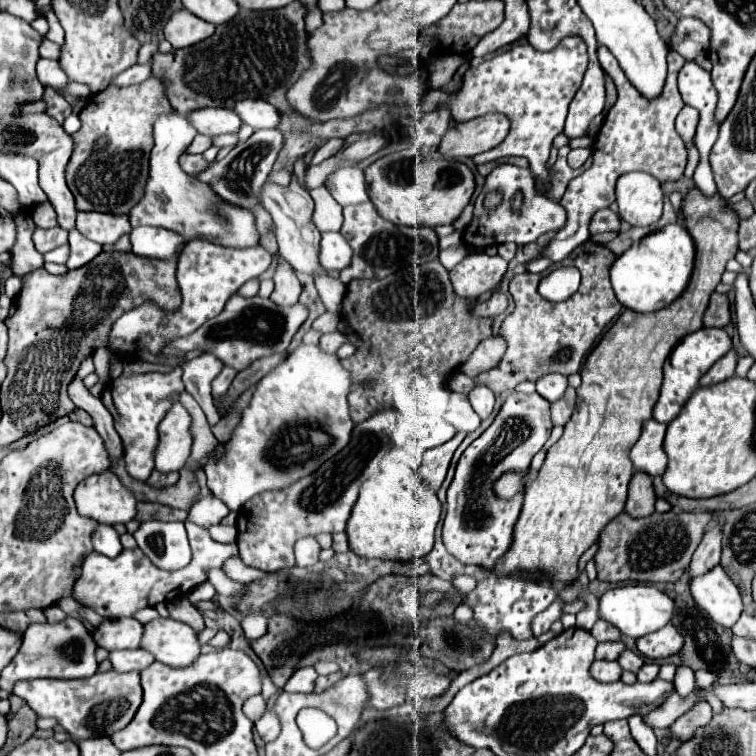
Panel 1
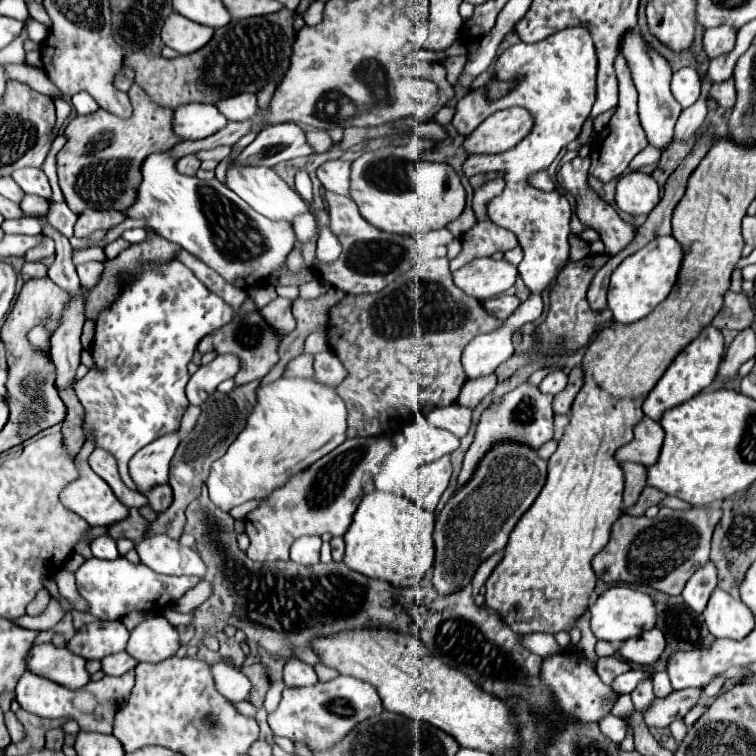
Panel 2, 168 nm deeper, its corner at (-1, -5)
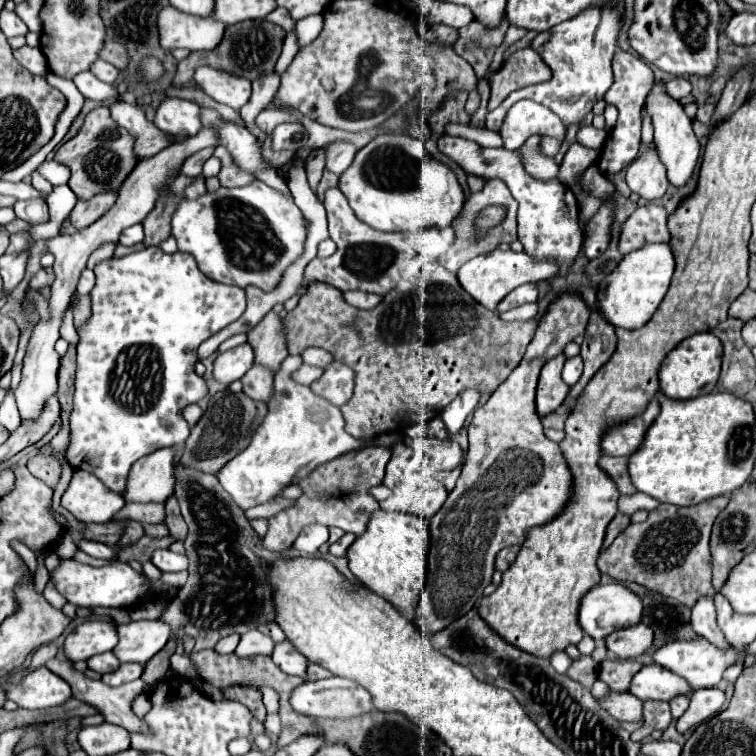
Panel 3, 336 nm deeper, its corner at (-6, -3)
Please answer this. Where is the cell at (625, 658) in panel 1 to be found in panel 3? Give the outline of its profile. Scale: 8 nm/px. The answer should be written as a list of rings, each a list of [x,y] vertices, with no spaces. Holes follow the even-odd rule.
[[[644,701],[642,703],[642,715],[644,715],[644,729],[646,733],[654,731],[654,729],[666,729],[672,721],[670,709],[666,701]]]

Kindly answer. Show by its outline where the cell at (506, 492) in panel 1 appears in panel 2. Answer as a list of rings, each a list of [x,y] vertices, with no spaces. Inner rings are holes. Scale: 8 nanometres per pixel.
[[[499,441],[495,443],[479,461],[477,469],[473,471],[473,477],[463,485],[459,491],[451,495],[447,505],[435,515],[435,563],[431,569],[431,583],[439,595],[457,593],[463,587],[467,587],[477,571],[477,567],[491,557],[495,551],[505,549],[509,533],[513,531],[515,523],[521,519],[521,515],[533,505],[539,491],[543,489],[547,479],[547,461],[539,457],[537,451],[533,451],[525,443],[517,441]]]

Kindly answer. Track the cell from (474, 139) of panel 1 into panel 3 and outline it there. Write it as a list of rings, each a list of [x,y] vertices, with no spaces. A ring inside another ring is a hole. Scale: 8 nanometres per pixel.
[[[518,101],[510,107],[500,127],[500,137],[504,139],[506,149],[518,149],[532,135],[550,135],[566,137],[566,129],[550,109],[534,101]]]

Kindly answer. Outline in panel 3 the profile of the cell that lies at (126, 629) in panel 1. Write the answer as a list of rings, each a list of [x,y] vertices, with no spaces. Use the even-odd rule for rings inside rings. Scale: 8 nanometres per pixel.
[[[86,619],[74,629],[74,633],[66,637],[64,653],[70,661],[86,661],[94,655],[112,651],[116,641],[118,633],[114,623]]]

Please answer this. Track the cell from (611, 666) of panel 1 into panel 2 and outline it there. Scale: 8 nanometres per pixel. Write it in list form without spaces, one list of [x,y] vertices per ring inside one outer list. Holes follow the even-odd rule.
[[[631,669],[631,671],[623,673],[623,675],[619,675],[619,679],[615,679],[615,683],[613,683],[611,687],[613,687],[615,693],[625,695],[625,693],[631,693],[631,691],[633,691],[641,681],[645,681],[645,679],[651,679],[651,673]]]

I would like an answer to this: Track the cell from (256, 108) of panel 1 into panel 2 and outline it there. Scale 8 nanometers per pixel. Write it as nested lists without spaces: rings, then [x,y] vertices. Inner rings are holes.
[[[241,93],[241,95],[233,95],[233,97],[227,97],[227,99],[221,99],[215,107],[227,119],[231,119],[231,121],[243,121],[243,119],[249,119],[251,115],[255,115],[255,111],[257,111],[257,99],[255,99],[255,95]]]

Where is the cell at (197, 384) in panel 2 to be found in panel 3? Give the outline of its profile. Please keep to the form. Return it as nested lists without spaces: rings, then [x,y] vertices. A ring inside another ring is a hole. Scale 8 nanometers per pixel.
[[[248,343],[238,345],[226,353],[218,353],[214,359],[214,379],[222,385],[230,385],[236,379],[242,379],[244,373],[252,367],[254,351]]]

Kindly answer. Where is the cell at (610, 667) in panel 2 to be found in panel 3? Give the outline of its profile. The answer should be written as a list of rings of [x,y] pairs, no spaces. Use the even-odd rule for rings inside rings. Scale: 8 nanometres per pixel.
[[[606,659],[600,663],[600,679],[606,681],[612,691],[628,691],[630,679],[640,667],[642,663],[634,659]]]

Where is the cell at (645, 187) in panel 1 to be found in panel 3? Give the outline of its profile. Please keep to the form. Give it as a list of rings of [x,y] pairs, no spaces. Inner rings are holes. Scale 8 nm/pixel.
[[[656,149],[642,153],[626,171],[626,183],[632,193],[638,193],[642,199],[660,199],[668,189],[666,169],[658,159]]]

